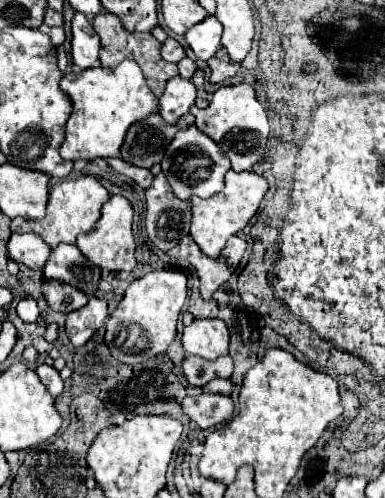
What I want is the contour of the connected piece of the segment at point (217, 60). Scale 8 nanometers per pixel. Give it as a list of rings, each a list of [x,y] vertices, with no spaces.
[[[218,50],[218,54],[208,60],[208,68],[210,68],[210,78],[208,78],[210,84],[218,84],[218,82],[234,76],[238,72],[240,64],[230,62],[228,56],[222,50]]]

